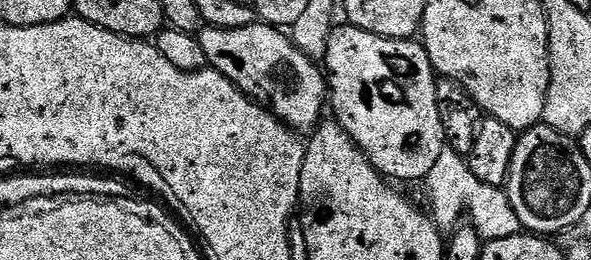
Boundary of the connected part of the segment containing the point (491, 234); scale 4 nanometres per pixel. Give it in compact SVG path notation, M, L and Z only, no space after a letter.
M449 147L443 148L436 165L429 170L429 174L423 181L423 186L427 188L429 195L435 197L431 202L433 206L431 216L442 235L453 233L465 212L469 213L470 224L485 242L516 236L522 229L522 224L508 200L506 191L481 182L473 174L466 159Z

